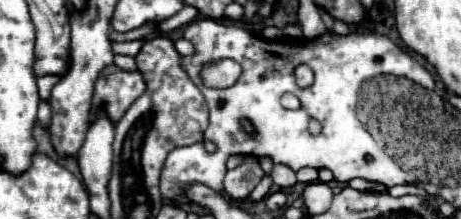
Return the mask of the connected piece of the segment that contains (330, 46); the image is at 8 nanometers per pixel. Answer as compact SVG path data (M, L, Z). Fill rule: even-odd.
M200 17L196 21L192 21L186 31L184 37L194 43L194 55L190 57L182 57L180 65L182 69L188 73L188 77L194 81L194 85L204 93L208 109L210 109L210 123L204 131L204 139L188 145L188 147L178 147L172 149L168 153L168 159L164 163L162 175L160 175L160 191L162 195L172 201L172 203L188 203L188 195L186 191L194 185L194 183L202 183L206 187L210 187L212 191L222 191L222 181L226 175L226 161L232 155L254 155L254 157L270 157L276 165L288 165L292 171L300 171L302 167L312 167L312 169L330 169L334 173L334 179L340 183L346 183L354 177L360 177L364 181L374 181L374 183L382 183L386 187L392 185L406 185L412 183L412 175L408 175L406 171L400 171L400 167L396 167L396 163L392 163L392 159L388 159L388 155L378 147L378 143L372 139L372 135L364 129L364 125L356 119L356 91L358 87L366 81L372 79L376 75L398 75L398 77L406 77L412 79L414 83L420 83L422 87L428 87L430 91L436 89L434 77L418 63L414 61L408 53L404 53L390 37L380 35L380 33L348 33L348 35L338 35L334 31L326 31L324 35L316 37L316 39L298 39L298 41L268 41L260 35L256 35L250 27L240 22L216 19L208 19L208 17ZM220 59L234 59L242 65L242 75L240 79L228 87L228 89L208 89L202 85L200 81L200 69L204 63L210 61L220 61ZM306 63L312 67L314 71L314 85L308 89L298 89L296 81L294 81L294 67ZM284 93L294 93L300 101L302 107L298 111L290 111L284 109L280 105L280 97ZM224 101L224 105L220 107L218 103ZM246 117L252 121L252 125L256 127L256 131L260 131L260 139L248 137L246 133L242 133L240 129L240 119ZM316 119L322 125L322 131L318 135L312 135L308 131L308 121ZM204 141L214 141L218 151L214 155L204 151Z

